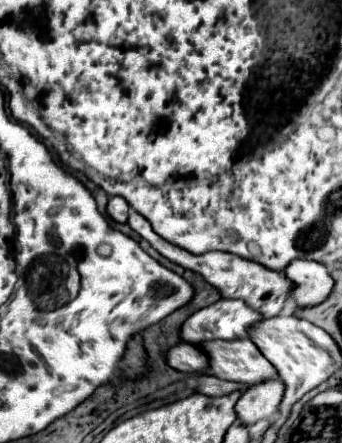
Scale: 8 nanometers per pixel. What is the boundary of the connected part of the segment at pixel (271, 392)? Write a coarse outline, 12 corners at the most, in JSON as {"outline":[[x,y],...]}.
{"outline":[[282,381],[248,387],[236,403],[240,425],[272,419]]}

